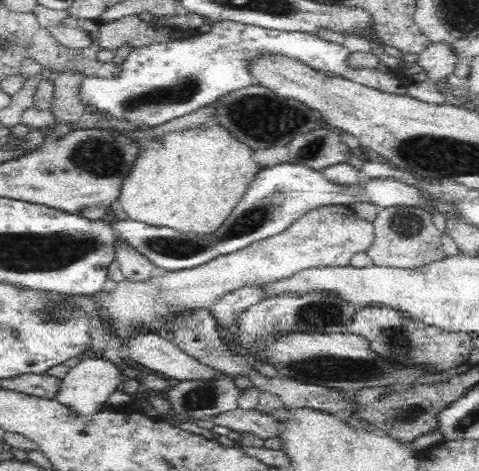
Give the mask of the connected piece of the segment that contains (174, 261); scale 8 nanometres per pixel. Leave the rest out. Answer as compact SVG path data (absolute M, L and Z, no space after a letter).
M286 163L275 166L274 168L264 169L263 172L259 174L259 177L256 177L256 180L248 187L248 190L244 193L240 202L232 209L232 212L228 214L226 220L215 230L205 232L192 232L191 230L180 231L170 226L149 225L145 222L138 222L132 219L120 221L115 228L129 240L132 246L135 246L138 252L147 256L156 266L164 268L167 271L181 271L196 268L220 256L242 250L252 243L270 238L275 234L280 234L280 231L284 230L288 224L292 224L296 218L300 218L304 212L308 212L308 210L312 210L312 208L318 208L318 206L324 206L324 204L350 205L351 203L362 200L369 201L375 204L376 207L390 206L390 204L413 204L414 206L426 206L432 211L433 206L436 205L439 207L439 210L444 209L444 214L445 211L447 211L447 207L443 207L439 203L429 203L426 201L418 189L400 184L392 179L378 179L369 182L361 181L358 186L354 186L354 188L348 190L336 185L330 185L330 182L324 180L324 177L322 177L317 170L312 170L304 165Z

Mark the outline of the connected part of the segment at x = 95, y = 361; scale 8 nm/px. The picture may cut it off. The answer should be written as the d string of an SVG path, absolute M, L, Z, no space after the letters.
M88 354L82 357L76 366L67 369L56 398L80 414L92 414L97 409L108 407L106 400L109 394L120 388L127 375L124 366L120 367L104 357Z

